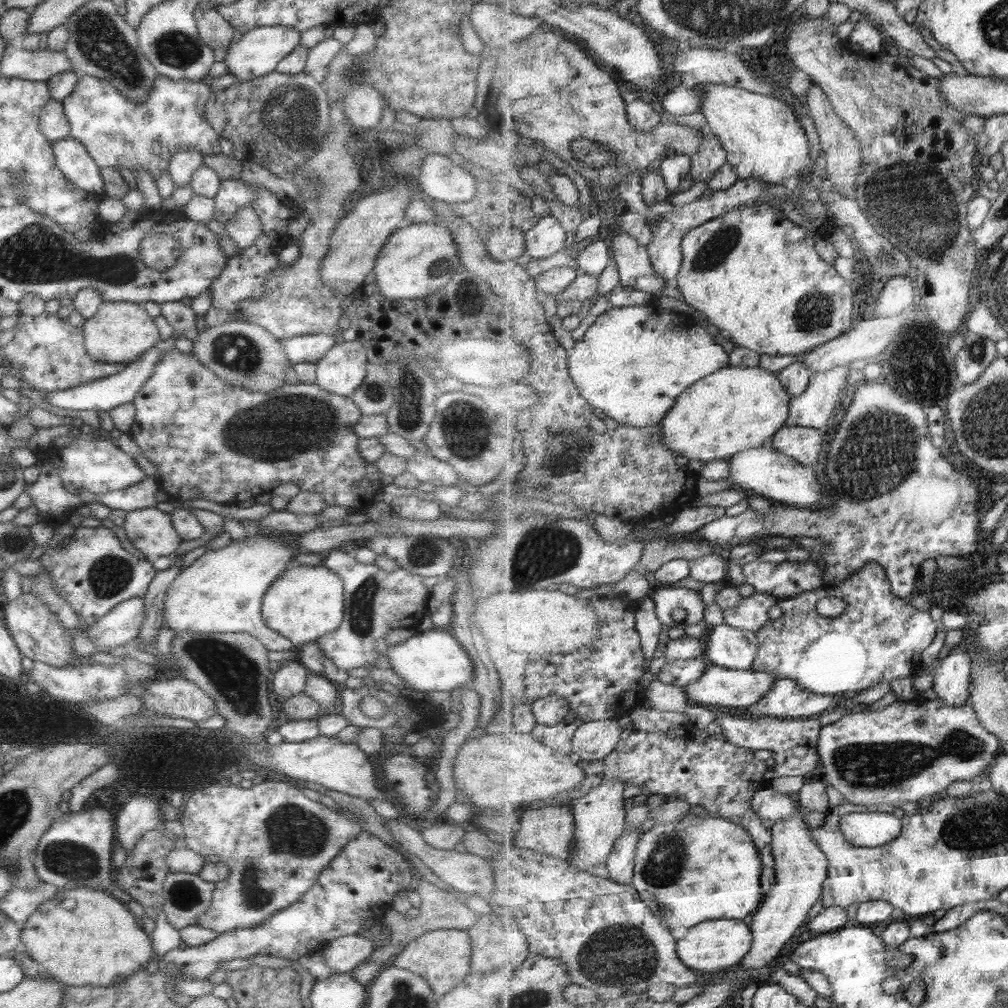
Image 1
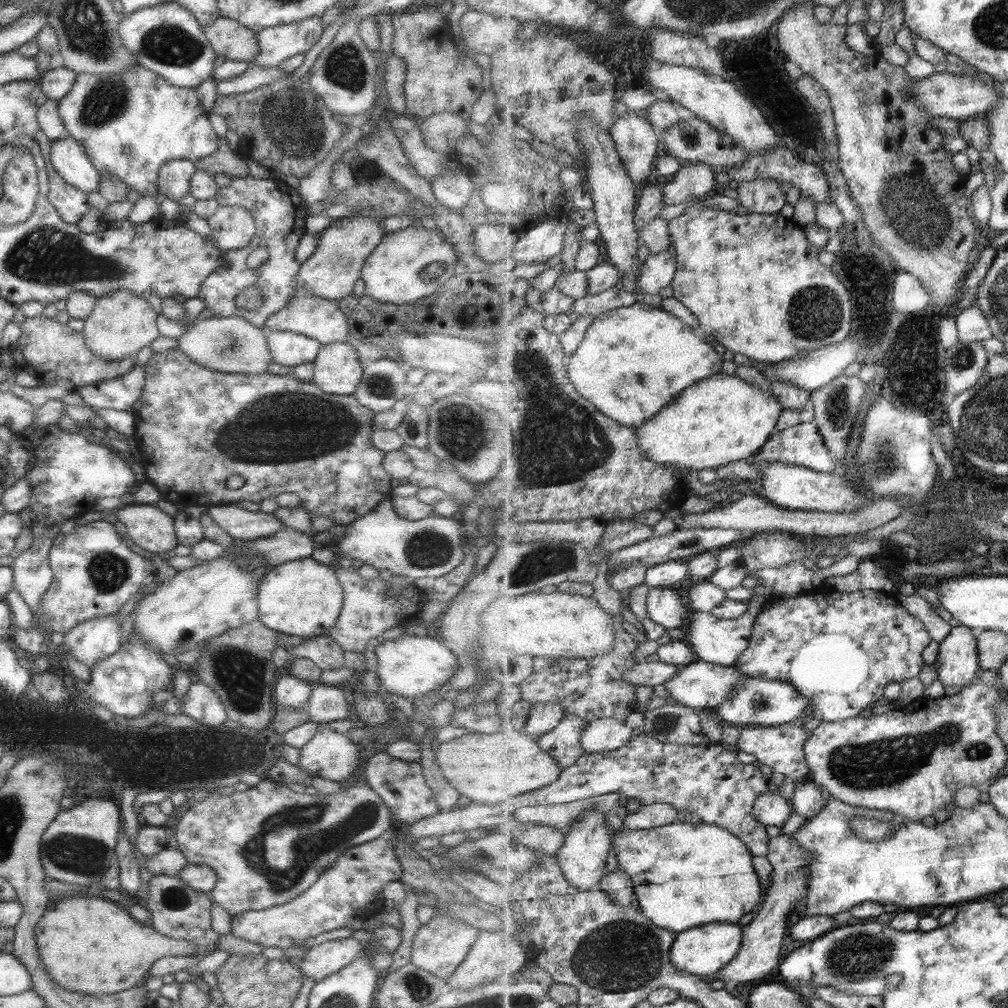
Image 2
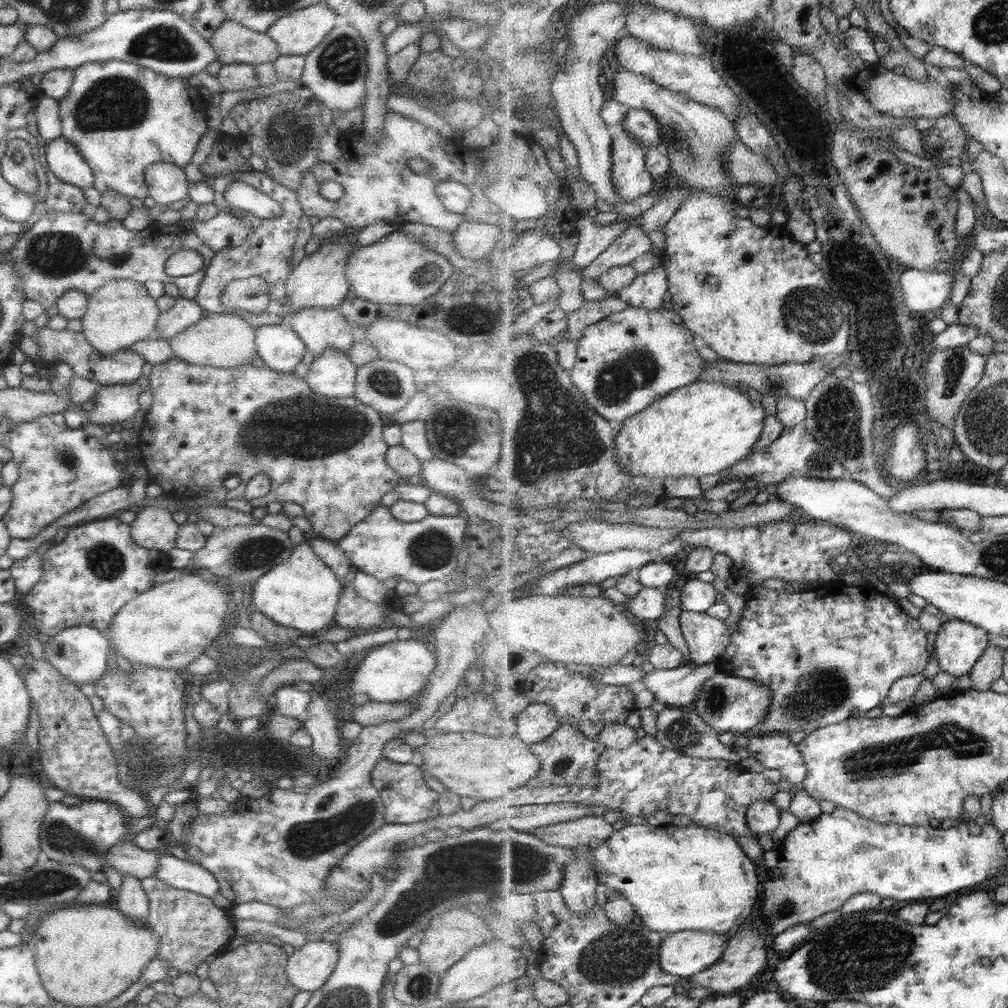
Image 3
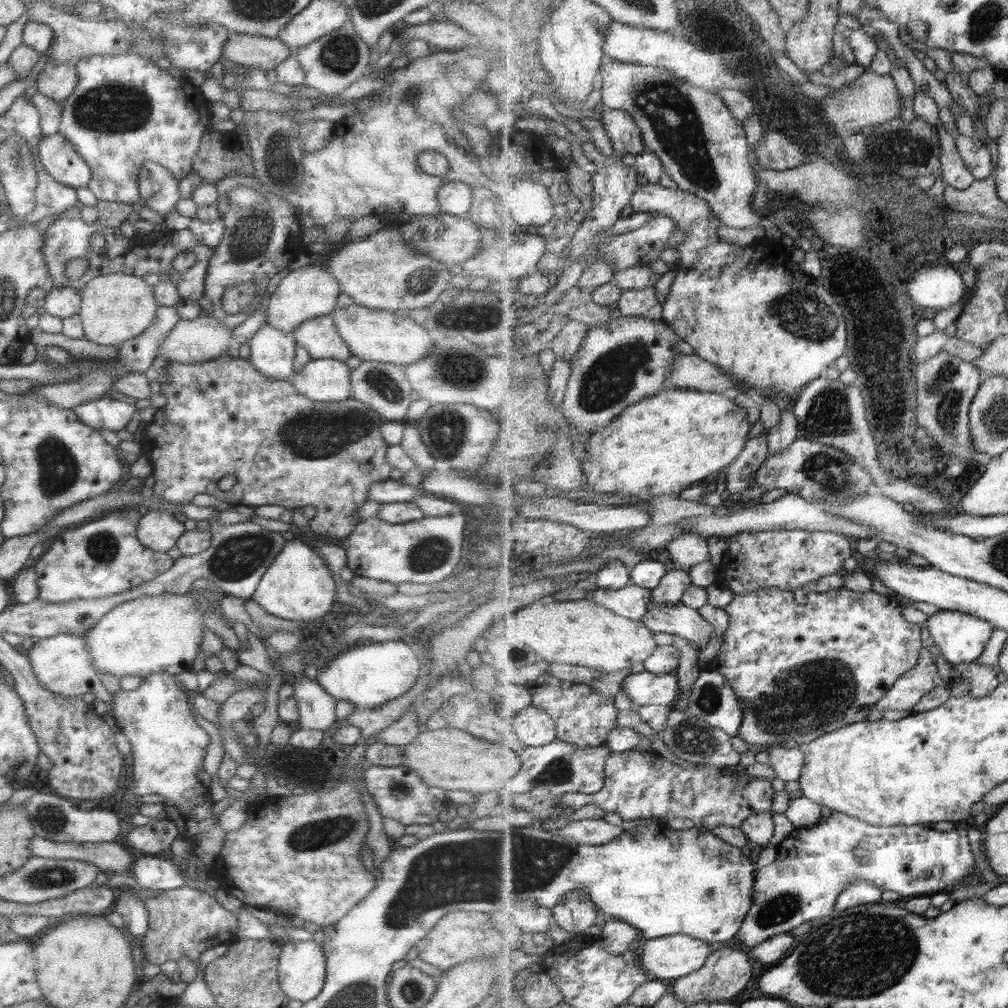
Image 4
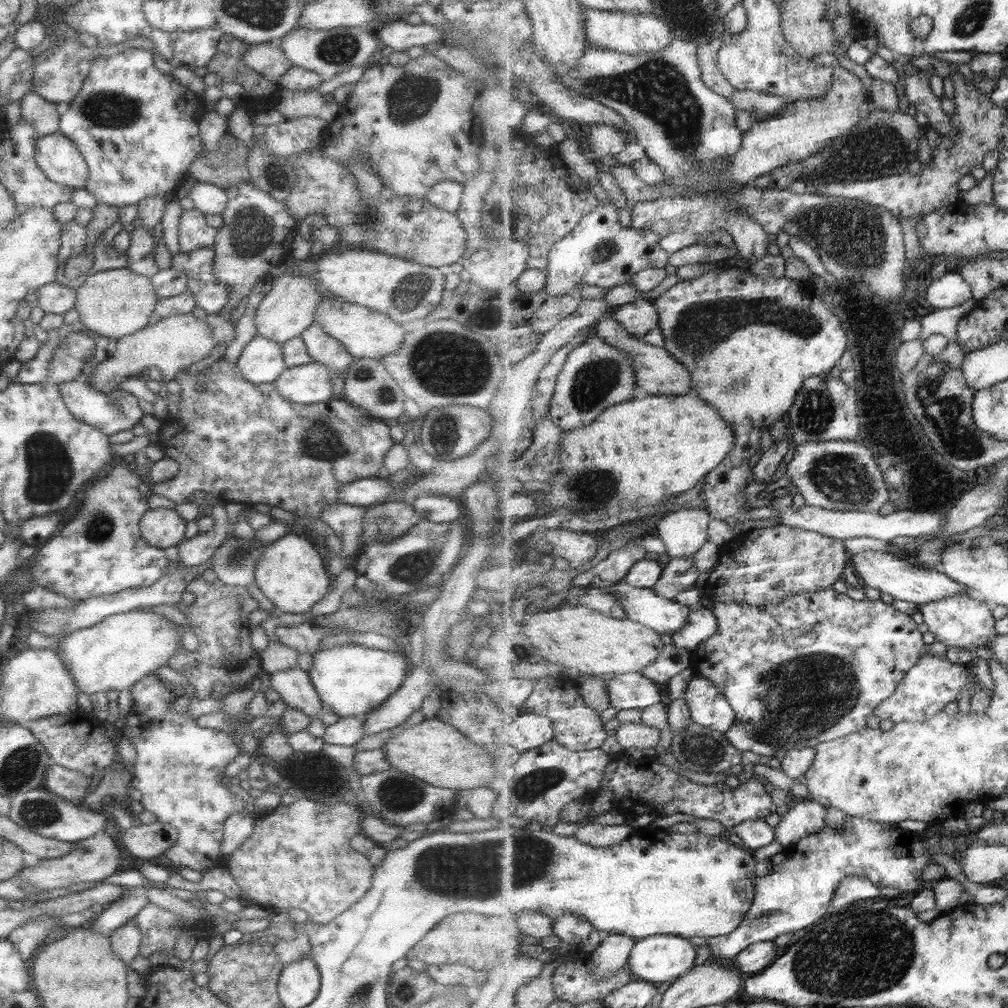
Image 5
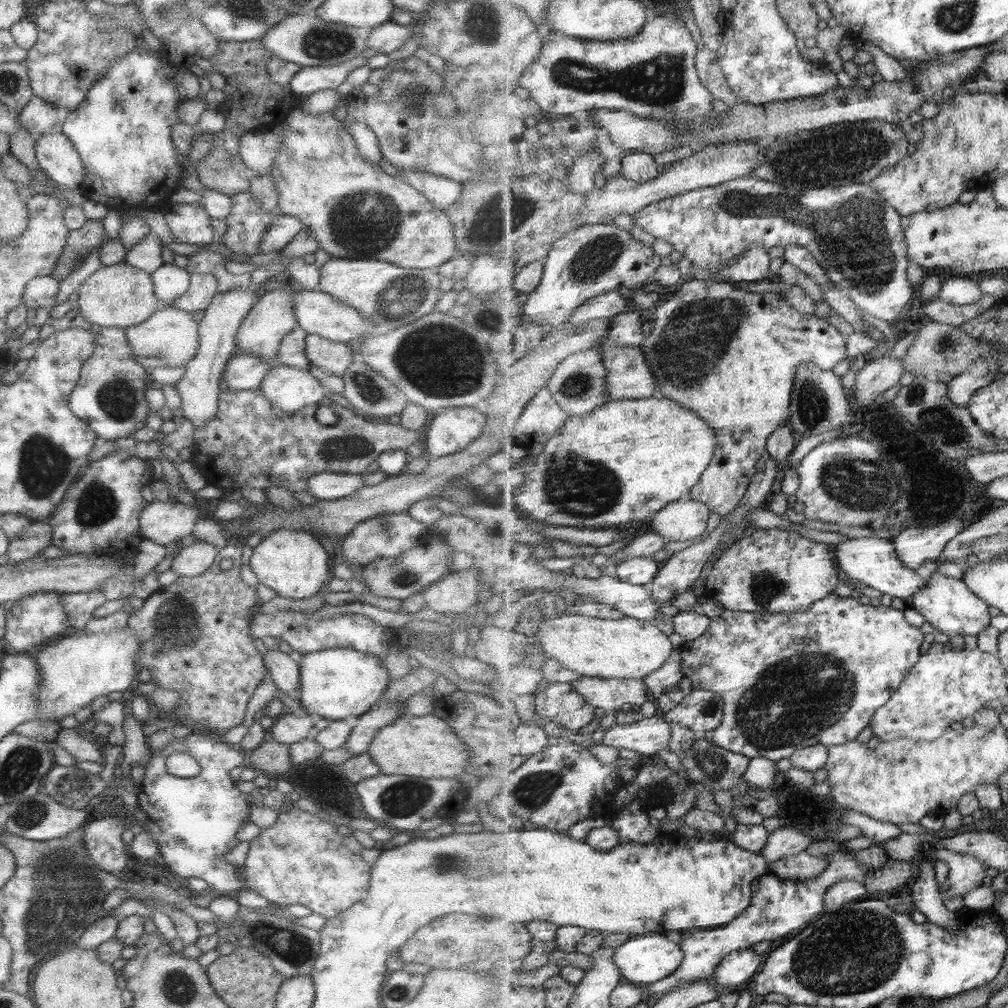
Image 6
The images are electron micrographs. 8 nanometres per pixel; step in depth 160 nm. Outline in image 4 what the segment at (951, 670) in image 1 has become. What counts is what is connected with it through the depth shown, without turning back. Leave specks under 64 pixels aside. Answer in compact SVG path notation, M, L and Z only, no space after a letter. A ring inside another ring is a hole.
M939 609L934 615L930 616L927 628L942 656L952 666L975 662L983 654L983 650L985 650L987 642L991 640L991 634L995 632L996 626L987 622L986 619L973 616L973 614Z

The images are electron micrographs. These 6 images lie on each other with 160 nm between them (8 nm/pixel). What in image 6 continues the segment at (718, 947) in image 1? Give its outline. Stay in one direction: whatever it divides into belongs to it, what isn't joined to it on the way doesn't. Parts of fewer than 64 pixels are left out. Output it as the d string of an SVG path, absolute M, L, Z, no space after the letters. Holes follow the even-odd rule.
M647 933L631 936L619 946L615 952L615 965L623 975L623 982L649 986L675 974L675 970L681 968L685 957L679 942L677 944L671 942L665 934Z

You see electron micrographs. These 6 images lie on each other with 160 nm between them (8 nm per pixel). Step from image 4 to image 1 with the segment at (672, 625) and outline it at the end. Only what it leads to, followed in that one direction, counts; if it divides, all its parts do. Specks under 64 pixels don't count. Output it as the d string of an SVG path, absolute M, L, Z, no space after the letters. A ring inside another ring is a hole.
M725 623L709 627L704 640L706 641L705 656L711 664L731 670L753 668L759 648L756 632L741 630Z

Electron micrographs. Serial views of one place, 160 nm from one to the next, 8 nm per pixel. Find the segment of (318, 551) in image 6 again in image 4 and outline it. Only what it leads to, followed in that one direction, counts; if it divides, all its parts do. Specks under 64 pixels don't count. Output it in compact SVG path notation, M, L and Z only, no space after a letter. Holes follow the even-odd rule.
M285 541L281 551L269 563L250 600L267 614L292 622L317 622L330 610L334 596L334 580L324 560L300 541Z

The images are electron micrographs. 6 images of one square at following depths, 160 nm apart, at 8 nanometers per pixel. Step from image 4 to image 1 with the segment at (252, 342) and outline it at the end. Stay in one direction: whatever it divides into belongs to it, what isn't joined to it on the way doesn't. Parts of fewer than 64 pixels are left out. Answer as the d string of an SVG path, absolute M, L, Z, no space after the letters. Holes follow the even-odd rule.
M305 334L280 340L289 365L297 363L315 364L335 344L340 336L335 334Z

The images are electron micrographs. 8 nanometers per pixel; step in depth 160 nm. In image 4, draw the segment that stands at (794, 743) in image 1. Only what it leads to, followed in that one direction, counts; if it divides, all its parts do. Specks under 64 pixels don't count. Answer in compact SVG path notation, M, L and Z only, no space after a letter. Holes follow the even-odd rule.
M784 746L767 747L769 765L775 770L775 775L782 781L799 781L805 766L805 754L796 746L786 748Z

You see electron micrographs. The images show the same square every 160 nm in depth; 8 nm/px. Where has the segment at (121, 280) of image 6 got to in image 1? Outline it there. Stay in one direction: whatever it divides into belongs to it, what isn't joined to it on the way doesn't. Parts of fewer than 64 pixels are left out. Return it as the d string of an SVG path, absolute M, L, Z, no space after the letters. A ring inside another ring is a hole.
M103 301L98 309L82 324L82 341L86 353L95 361L130 363L160 340L154 320L141 308L140 303Z

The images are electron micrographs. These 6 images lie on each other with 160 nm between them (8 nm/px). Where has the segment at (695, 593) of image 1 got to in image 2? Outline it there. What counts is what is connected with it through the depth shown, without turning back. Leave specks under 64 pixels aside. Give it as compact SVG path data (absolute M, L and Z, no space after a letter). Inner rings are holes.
M675 587L652 588L648 594L649 618L667 628L680 628L689 625L693 611L677 594Z

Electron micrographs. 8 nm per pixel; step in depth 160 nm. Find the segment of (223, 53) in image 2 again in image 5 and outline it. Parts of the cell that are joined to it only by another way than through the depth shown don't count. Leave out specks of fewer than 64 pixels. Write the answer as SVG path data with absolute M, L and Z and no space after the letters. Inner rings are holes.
M277 41L270 44L251 44L241 60L250 70L272 83L278 81L292 66L283 56Z

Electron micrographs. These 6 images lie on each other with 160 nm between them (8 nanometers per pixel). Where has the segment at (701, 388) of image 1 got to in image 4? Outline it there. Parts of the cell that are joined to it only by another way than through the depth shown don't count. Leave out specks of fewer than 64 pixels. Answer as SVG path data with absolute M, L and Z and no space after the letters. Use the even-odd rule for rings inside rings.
M666 388L628 406L610 425L594 431L586 446L586 453L581 458L587 476L584 489L588 490L589 498L596 492L611 493L630 503L657 496L679 495L713 472L719 473L735 462L749 440L749 430L753 424L747 420L745 408L720 393Z

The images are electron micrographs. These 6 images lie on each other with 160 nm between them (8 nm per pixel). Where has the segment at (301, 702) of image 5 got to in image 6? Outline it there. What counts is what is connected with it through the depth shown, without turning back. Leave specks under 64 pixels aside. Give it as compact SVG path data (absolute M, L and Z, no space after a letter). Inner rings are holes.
M266 648L261 657L263 664L267 666L269 678L276 688L296 698L299 682L298 663L293 661L286 653Z

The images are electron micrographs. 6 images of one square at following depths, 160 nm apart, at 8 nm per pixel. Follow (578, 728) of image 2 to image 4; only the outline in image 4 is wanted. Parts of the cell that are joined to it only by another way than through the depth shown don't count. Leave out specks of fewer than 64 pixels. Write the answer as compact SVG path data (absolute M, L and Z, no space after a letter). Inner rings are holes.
M557 738L547 746L529 746L523 747L521 750L521 760L523 762L522 769L512 778L511 784L505 780L498 788L489 801L489 806L493 809L501 810L526 810L530 812L534 818L538 818L538 822L547 819L552 812L552 807L556 807L558 802L556 798L560 794L565 793L583 793L597 794L606 785L606 761L611 755L610 748L605 744L597 746L597 748L581 749L580 746L573 745L565 739Z

